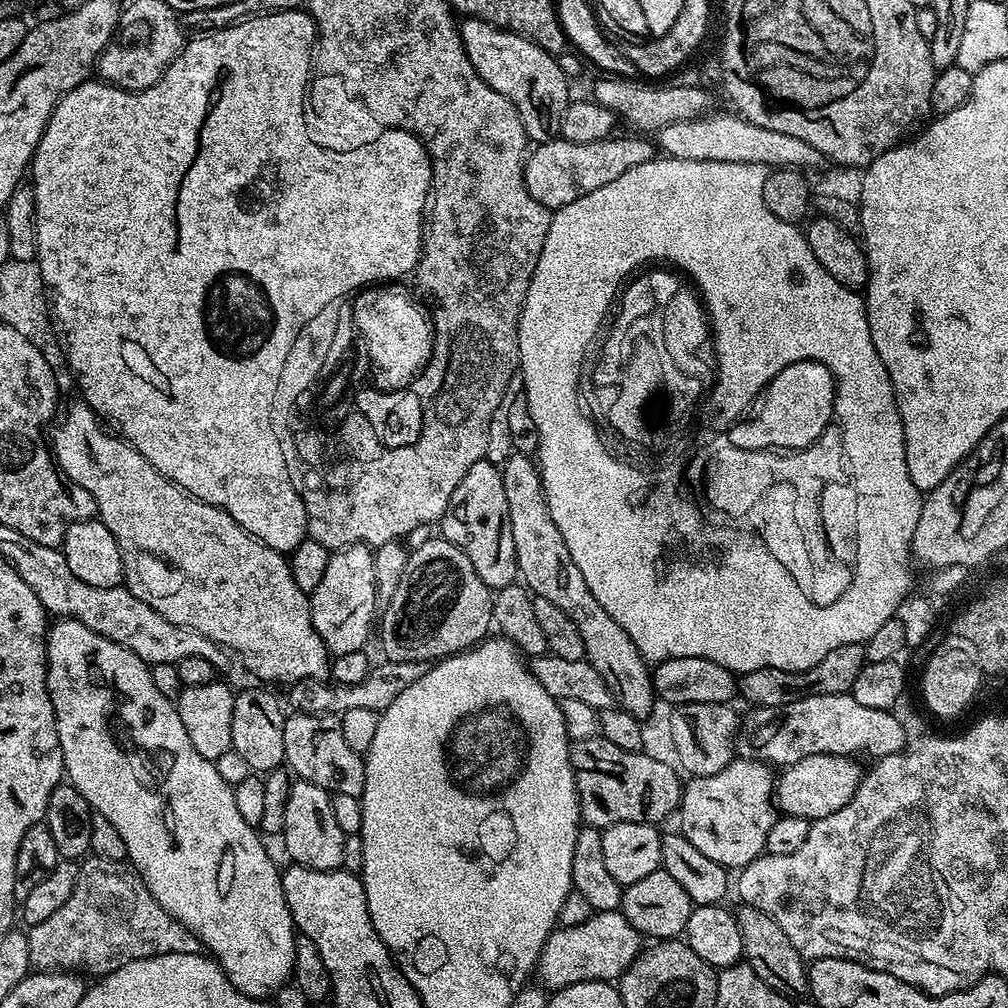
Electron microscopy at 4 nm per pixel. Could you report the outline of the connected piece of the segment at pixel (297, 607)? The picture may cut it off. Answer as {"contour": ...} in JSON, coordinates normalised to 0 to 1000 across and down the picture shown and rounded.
{"contour":[[[82,399],[71,401],[64,409],[63,406],[62,416],[55,422],[56,430],[53,431],[52,437],[50,436],[50,447],[64,473],[72,476],[77,482],[81,482],[81,486],[85,486],[93,494],[97,515],[106,522],[109,530],[113,530],[113,538],[117,538],[117,546],[123,559],[123,579],[133,589],[133,593],[141,593],[141,597],[145,597],[145,601],[157,605],[157,609],[161,609],[161,613],[165,613],[177,621],[196,625],[196,629],[208,633],[219,643],[226,644],[227,648],[234,650],[235,647],[239,657],[258,674],[255,676],[271,675],[274,679],[282,679],[281,681],[292,680],[298,675],[324,676],[327,671],[327,648],[325,642],[319,637],[319,633],[315,633],[315,625],[312,625],[307,588],[296,585],[296,577],[292,577],[287,553],[283,549],[264,542],[244,526],[240,526],[240,522],[236,522],[236,518],[232,518],[232,514],[228,514],[228,510],[224,510],[219,504],[208,502],[204,498],[192,494],[176,480],[170,480],[160,468],[153,466],[153,462],[149,462],[149,458],[145,458],[145,454],[141,454],[141,450],[137,450],[137,446],[133,446],[126,437],[110,428],[102,429],[99,424],[101,424],[100,418],[86,401]]]}

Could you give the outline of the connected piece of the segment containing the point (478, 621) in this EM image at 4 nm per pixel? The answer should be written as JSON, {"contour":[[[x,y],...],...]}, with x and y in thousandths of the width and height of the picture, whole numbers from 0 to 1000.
{"contour":[[[430,534],[421,542],[411,545],[405,553],[403,569],[399,569],[399,577],[391,588],[391,593],[381,604],[375,615],[375,631],[381,642],[381,651],[395,657],[408,655],[423,655],[432,657],[442,651],[451,651],[481,634],[485,630],[488,618],[489,584],[483,583],[470,569],[470,562],[466,562],[466,554],[454,546],[445,536]]]}

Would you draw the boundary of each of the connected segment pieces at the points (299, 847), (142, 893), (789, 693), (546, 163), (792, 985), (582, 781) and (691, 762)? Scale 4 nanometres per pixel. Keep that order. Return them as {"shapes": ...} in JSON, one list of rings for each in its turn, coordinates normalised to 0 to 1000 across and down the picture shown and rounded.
{"shapes":[[[[295,773],[284,792],[284,815],[280,832],[290,857],[311,861],[316,865],[328,865],[341,856],[341,831],[343,826],[331,813],[329,790],[319,780]]],[[[87,851],[79,857],[77,875],[73,875],[73,887],[62,895],[56,906],[46,915],[38,915],[27,922],[31,959],[38,964],[70,964],[78,962],[91,970],[102,970],[108,964],[141,950],[153,950],[161,946],[188,946],[198,944],[198,932],[161,903],[141,875],[141,871],[126,856],[117,853]]],[[[836,639],[815,657],[804,661],[795,667],[785,667],[784,665],[772,665],[771,663],[757,663],[747,667],[739,667],[733,672],[732,687],[735,691],[746,697],[750,702],[775,702],[784,696],[792,696],[792,692],[804,692],[812,688],[835,688],[844,688],[847,681],[847,673],[851,673],[851,665],[855,665],[858,659],[857,639]]],[[[611,133],[604,138],[581,143],[557,137],[533,142],[520,161],[520,180],[526,188],[526,196],[545,208],[551,208],[565,200],[573,200],[577,192],[585,192],[585,188],[593,188],[593,185],[602,185],[609,181],[609,177],[621,173],[621,169],[629,169],[629,165],[645,161],[649,157],[648,140],[646,143],[643,140],[646,138],[626,134],[615,137]]],[[[740,896],[733,898],[734,902],[729,902],[728,908],[732,915],[732,923],[736,923],[736,938],[738,939],[737,951],[768,982],[772,982],[776,987],[783,990],[794,990],[802,984],[802,962],[798,949],[788,942],[784,931],[780,931],[780,926],[776,924],[776,919],[764,911],[756,903]]],[[[592,728],[570,735],[563,747],[571,769],[571,787],[580,818],[596,823],[613,815],[655,819],[666,806],[668,809],[674,803],[676,767],[670,761],[667,763],[661,755],[642,750],[642,745],[617,744],[617,740],[609,740],[609,736]]],[[[672,698],[663,710],[663,730],[675,753],[674,761],[684,771],[712,768],[727,754],[732,742],[730,706],[722,698]]]]}

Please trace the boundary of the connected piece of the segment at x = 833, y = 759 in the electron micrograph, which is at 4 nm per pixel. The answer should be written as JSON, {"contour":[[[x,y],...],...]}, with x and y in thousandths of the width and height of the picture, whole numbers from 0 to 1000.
{"contour":[[[804,748],[792,756],[781,759],[768,778],[768,798],[777,809],[800,812],[803,815],[820,812],[827,804],[835,804],[851,784],[857,773],[854,755],[844,750]]]}

